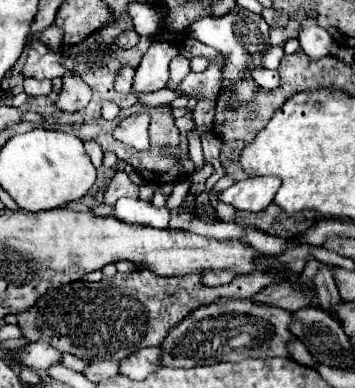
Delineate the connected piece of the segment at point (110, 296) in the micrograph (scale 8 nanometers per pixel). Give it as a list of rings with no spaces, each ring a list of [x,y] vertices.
[[[135,270],[133,274],[117,274],[115,278],[103,278],[101,282],[71,282],[67,286],[61,286],[57,290],[51,290],[31,310],[25,310],[19,316],[19,328],[23,330],[23,336],[29,342],[45,340],[59,352],[69,352],[73,356],[79,356],[81,360],[95,362],[95,360],[123,360],[125,356],[131,356],[139,348],[147,346],[159,346],[169,328],[177,324],[183,316],[187,316],[191,310],[205,306],[209,302],[215,302],[219,298],[251,298],[261,288],[279,282],[285,272],[253,272],[249,276],[237,276],[231,284],[207,288],[201,284],[199,274],[179,276],[179,278],[163,278],[149,270]]]

